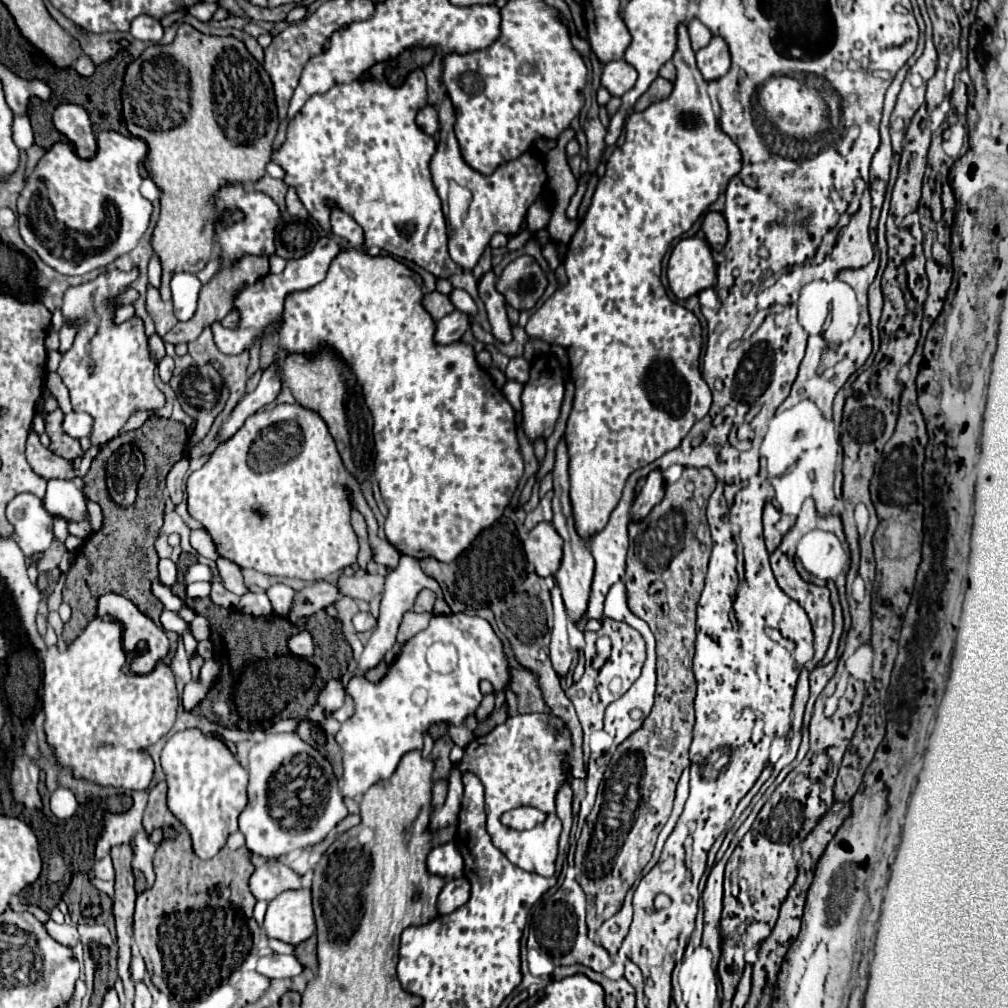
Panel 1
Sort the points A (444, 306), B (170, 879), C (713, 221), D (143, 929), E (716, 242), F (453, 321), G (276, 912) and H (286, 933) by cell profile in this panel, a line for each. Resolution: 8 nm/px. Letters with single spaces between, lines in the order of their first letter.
A
B D
C E
F
G H

